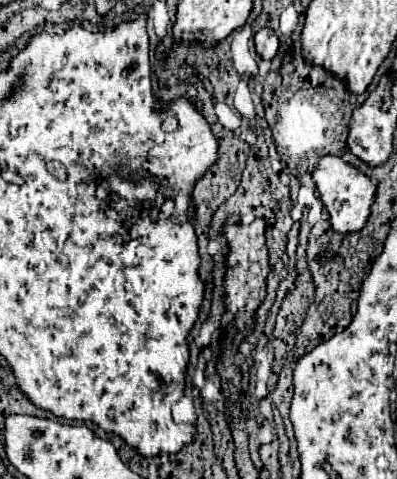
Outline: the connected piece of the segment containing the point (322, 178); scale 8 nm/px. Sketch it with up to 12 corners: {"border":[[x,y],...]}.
{"border":[[341,157],[319,159],[313,181],[337,233],[371,213],[375,185]]}

